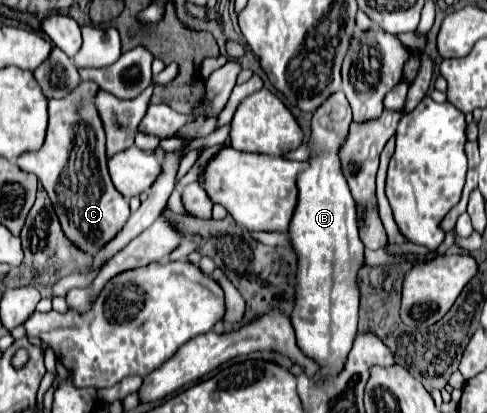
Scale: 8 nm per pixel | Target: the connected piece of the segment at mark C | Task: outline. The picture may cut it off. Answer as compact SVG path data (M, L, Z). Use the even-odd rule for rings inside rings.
M82 82L76 94L64 96L62 100L50 100L50 120L44 146L36 152L26 152L16 158L18 166L36 174L44 190L50 194L64 234L90 256L96 256L98 250L110 238L114 238L114 234L118 234L130 216L128 202L116 192L106 170L104 128L92 102L96 90L96 82ZM64 172L68 172L72 180L60 180L60 174Z

